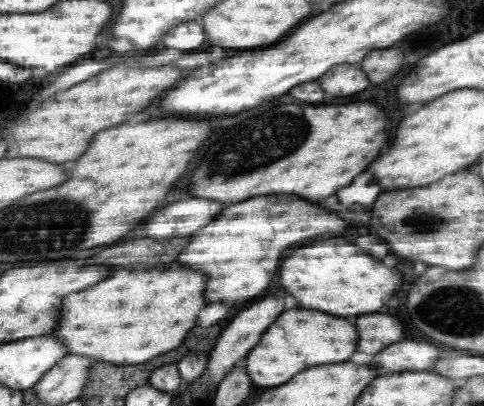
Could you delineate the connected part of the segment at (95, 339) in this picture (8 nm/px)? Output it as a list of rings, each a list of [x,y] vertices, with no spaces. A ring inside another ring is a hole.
[[[116,269],[116,275],[108,281],[100,281],[94,289],[72,293],[66,297],[66,309],[62,309],[62,325],[54,337],[66,341],[69,355],[82,355],[92,361],[110,361],[114,365],[138,365],[154,359],[160,353],[180,347],[188,331],[194,327],[196,313],[206,305],[202,289],[206,277],[190,269],[166,269],[166,271],[128,271]]]

